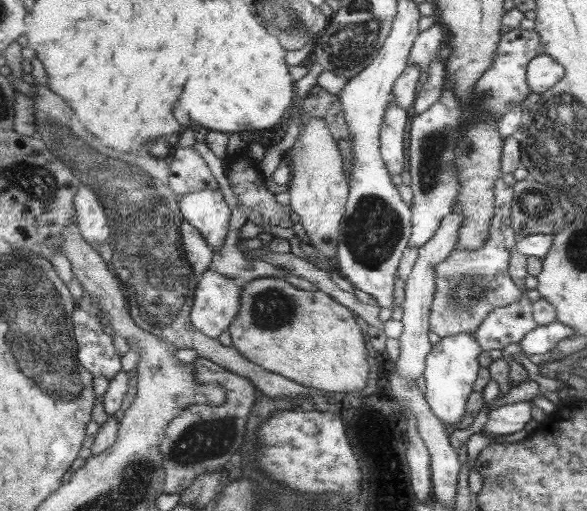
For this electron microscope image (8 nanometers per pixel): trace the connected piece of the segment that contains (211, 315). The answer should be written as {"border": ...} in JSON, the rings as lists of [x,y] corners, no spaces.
{"border":[[[207,268],[200,275],[197,283],[197,291],[194,295],[194,306],[190,309],[190,322],[194,324],[203,335],[217,340],[221,331],[225,331],[227,326],[236,317],[239,311],[239,298],[241,298],[242,287],[237,286],[234,279],[225,276]]]}

